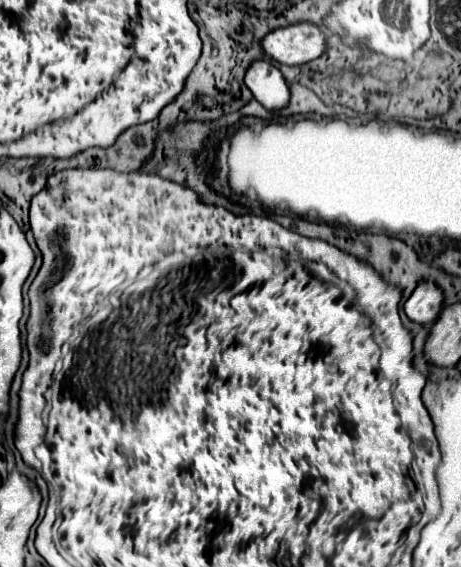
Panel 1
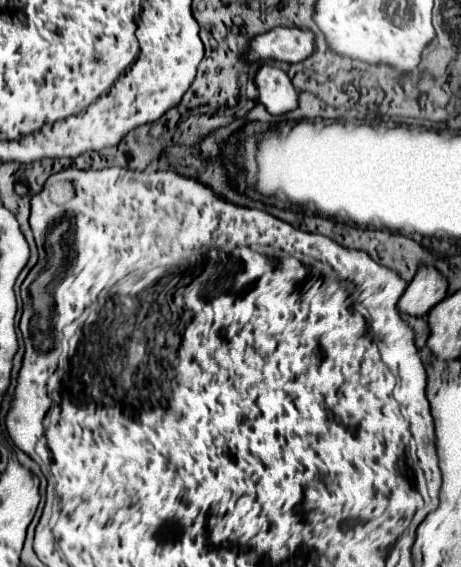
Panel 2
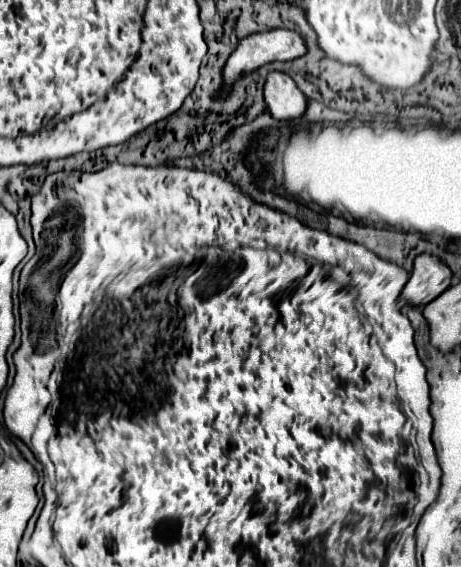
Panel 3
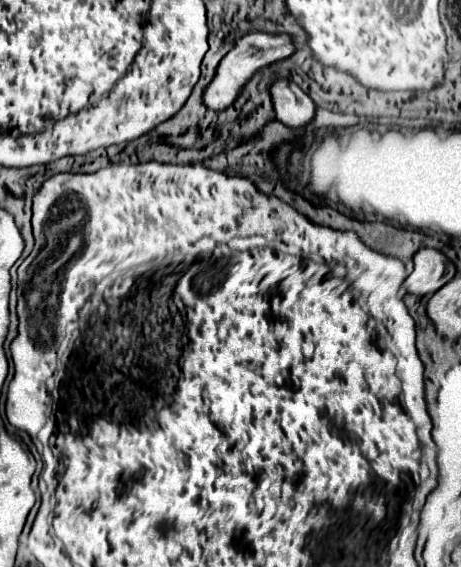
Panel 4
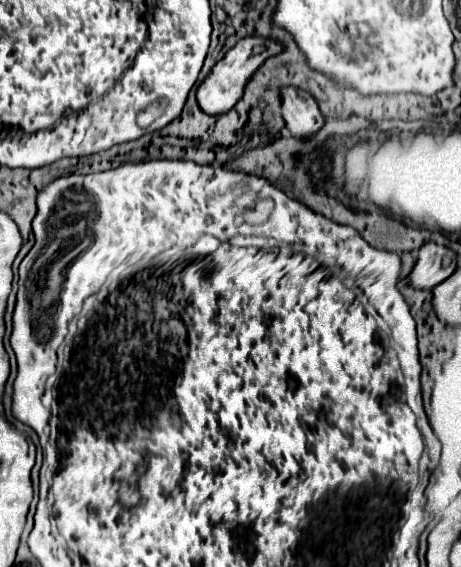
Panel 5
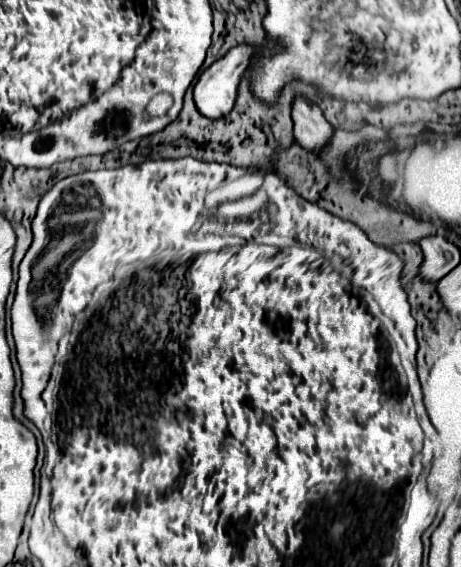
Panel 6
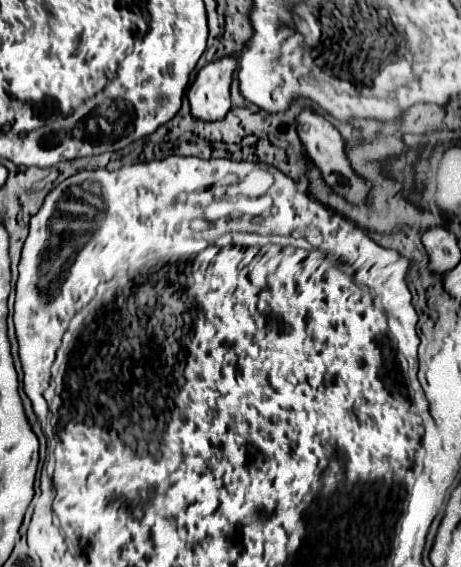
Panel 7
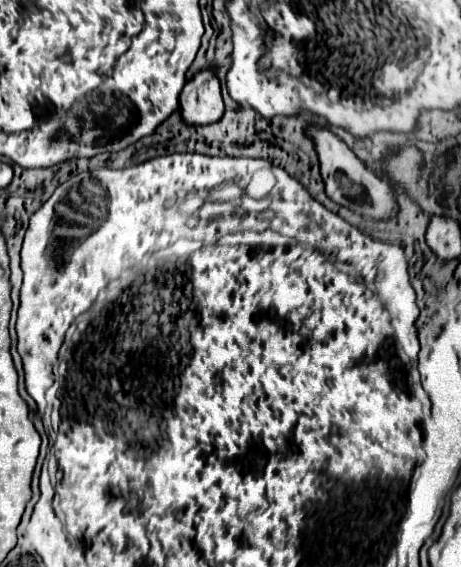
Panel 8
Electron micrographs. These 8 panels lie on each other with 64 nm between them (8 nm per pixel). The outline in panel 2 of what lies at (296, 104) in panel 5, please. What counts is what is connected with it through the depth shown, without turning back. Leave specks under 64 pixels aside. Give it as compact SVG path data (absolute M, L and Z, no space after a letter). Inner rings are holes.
M270 64L260 66L254 76L254 84L258 90L258 100L270 114L280 116L296 108L296 88L292 86L286 72L282 72L280 68Z

